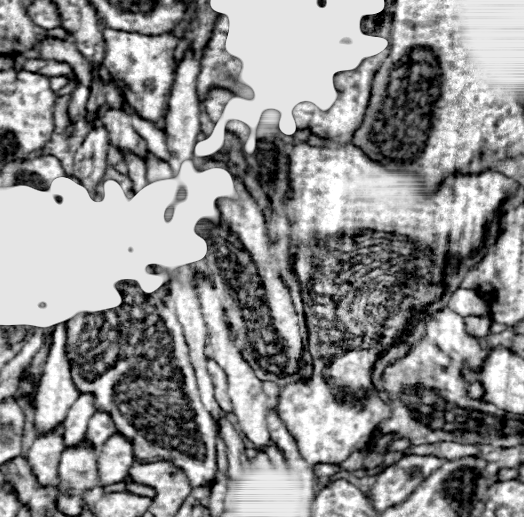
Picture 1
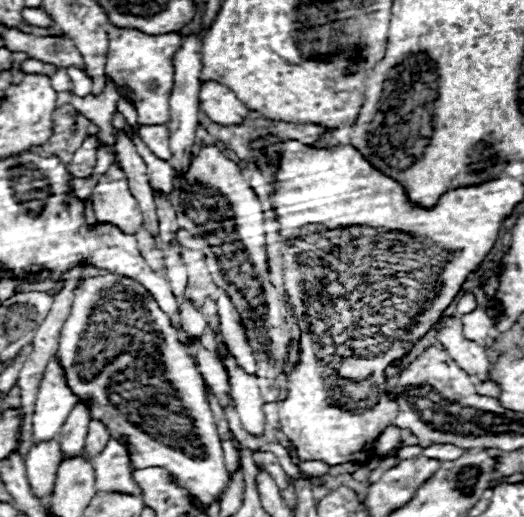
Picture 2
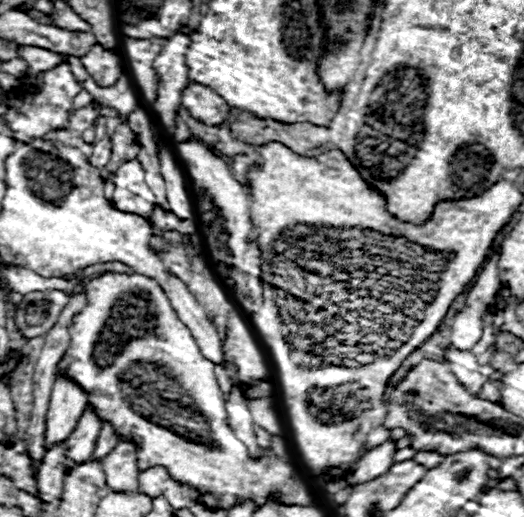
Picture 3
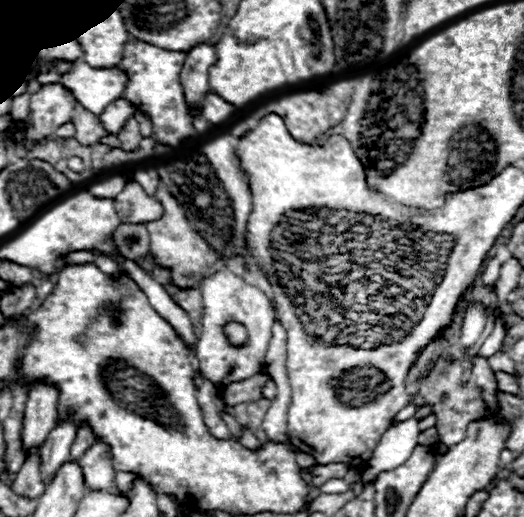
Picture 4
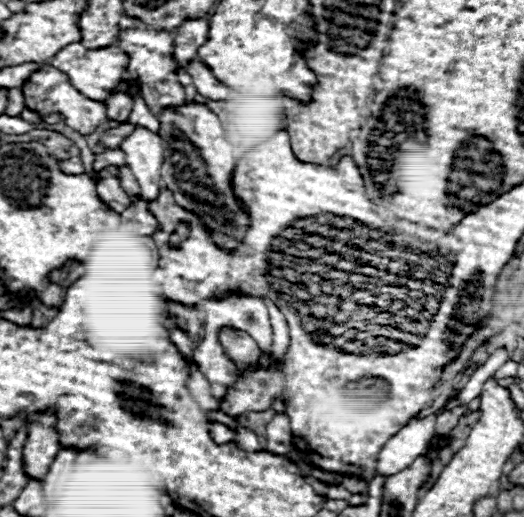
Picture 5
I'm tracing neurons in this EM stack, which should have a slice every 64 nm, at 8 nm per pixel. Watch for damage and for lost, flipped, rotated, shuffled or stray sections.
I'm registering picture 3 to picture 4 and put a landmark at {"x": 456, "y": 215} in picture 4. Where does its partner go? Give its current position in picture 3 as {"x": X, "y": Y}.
{"x": 450, "y": 234}

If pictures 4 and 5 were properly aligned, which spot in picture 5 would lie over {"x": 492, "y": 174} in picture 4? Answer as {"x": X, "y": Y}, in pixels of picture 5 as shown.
{"x": 498, "y": 187}

